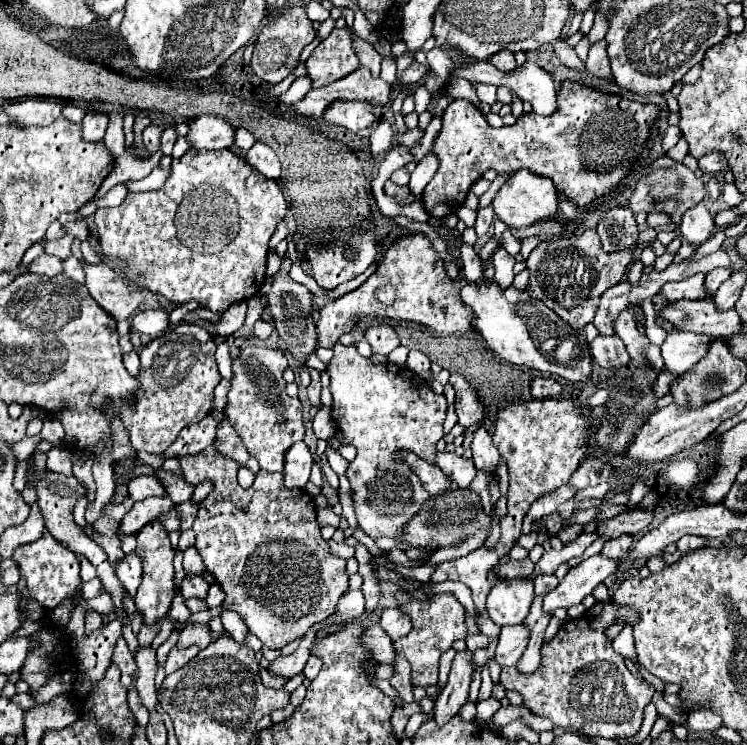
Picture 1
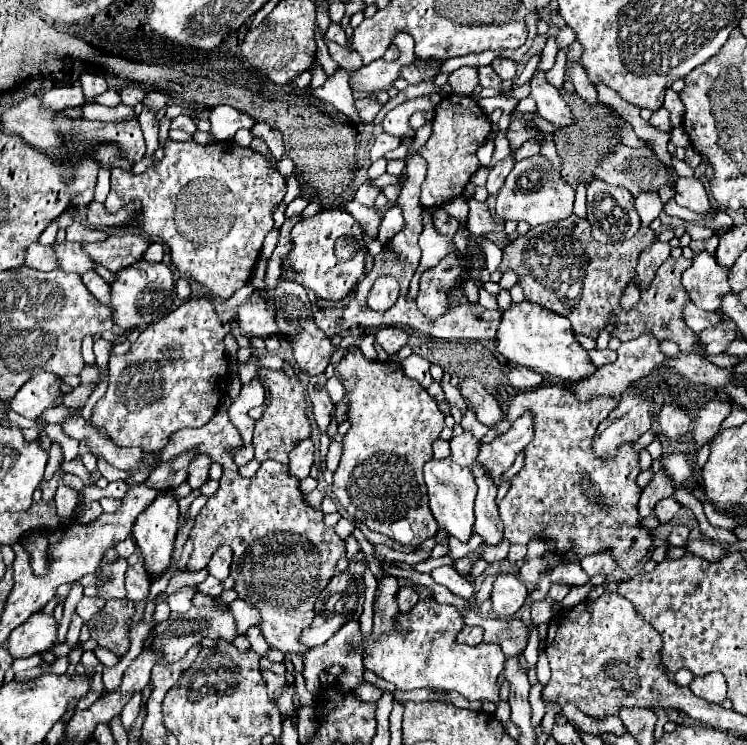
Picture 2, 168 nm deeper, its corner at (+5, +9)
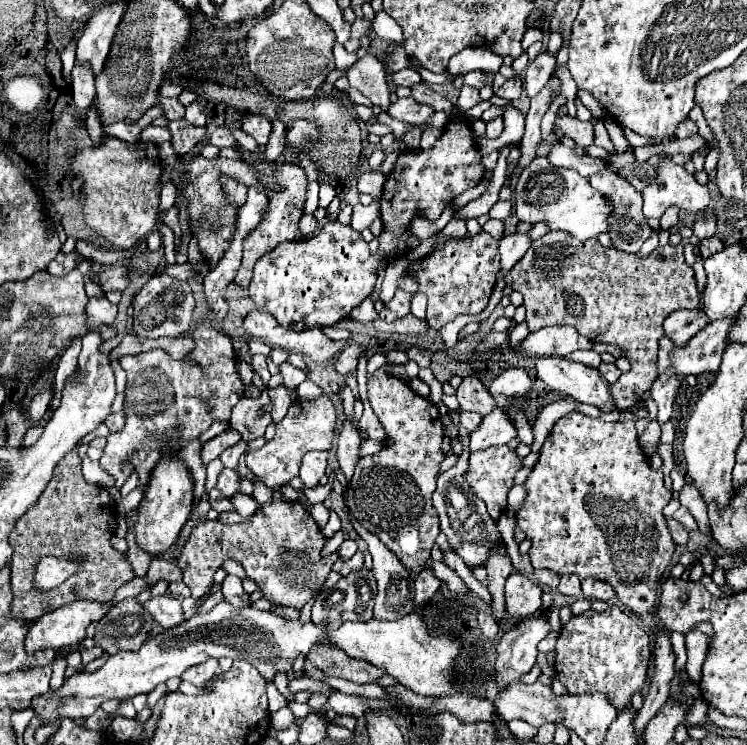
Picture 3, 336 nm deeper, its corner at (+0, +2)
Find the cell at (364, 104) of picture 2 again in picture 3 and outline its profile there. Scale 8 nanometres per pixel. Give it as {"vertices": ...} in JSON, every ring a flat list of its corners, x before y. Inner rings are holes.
{"vertices":[[402,98,388,108,388,116,408,122,408,124,428,124,434,108,418,104,414,98]]}

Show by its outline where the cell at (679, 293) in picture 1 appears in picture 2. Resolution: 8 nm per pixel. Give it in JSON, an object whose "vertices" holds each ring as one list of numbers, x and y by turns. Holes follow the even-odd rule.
{"vertices":[[701,251,691,269,685,271,683,285,691,297,691,301,705,311,717,311,721,307,721,297,731,293,727,283,729,269,721,267,713,253]]}

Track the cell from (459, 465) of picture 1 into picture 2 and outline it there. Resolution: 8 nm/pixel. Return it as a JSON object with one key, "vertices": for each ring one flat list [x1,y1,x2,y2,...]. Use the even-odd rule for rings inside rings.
{"vertices":[[463,431,461,435,457,435,451,441,451,459,461,465,461,467,469,467,473,465,477,453,479,453,479,439,471,433,471,431]]}

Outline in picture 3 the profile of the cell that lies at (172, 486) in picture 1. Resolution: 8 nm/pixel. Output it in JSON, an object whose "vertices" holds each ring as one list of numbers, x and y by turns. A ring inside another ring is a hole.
{"vertices":[[224,468,224,470,220,472,220,476,218,476,216,488,218,488,226,498,232,496,234,492,240,492,240,488,238,488,238,474,236,474,234,470,230,470,230,468]]}

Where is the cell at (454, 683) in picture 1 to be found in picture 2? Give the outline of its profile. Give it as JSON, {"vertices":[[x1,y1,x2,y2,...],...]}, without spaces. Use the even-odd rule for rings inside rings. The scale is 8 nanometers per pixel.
{"vertices":[[465,627,461,631,461,641,467,641,467,645,479,645,483,641,483,627]]}

